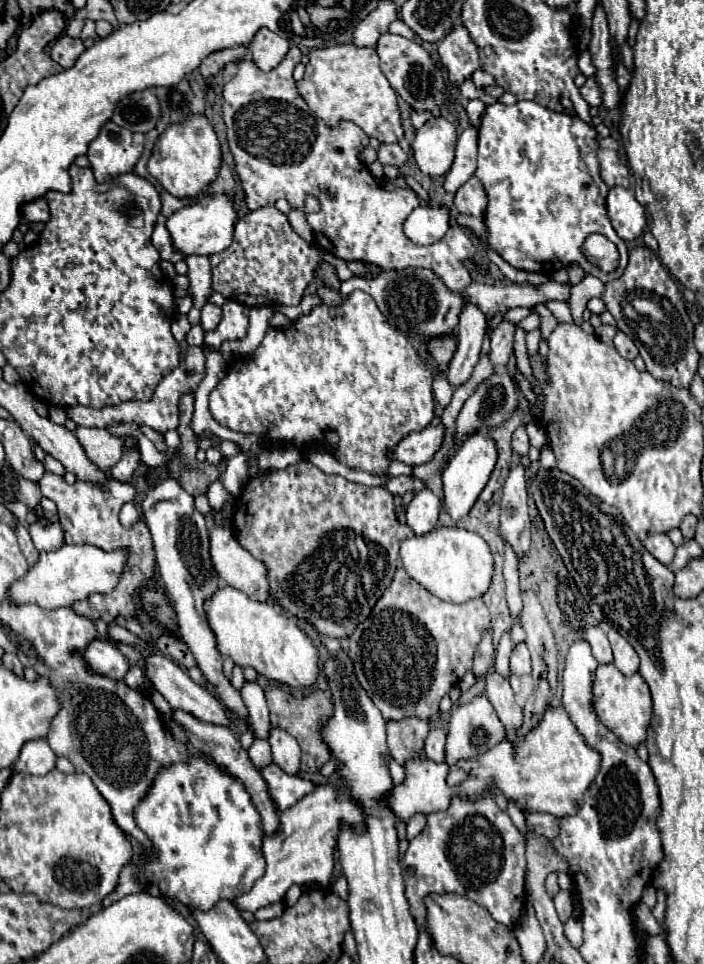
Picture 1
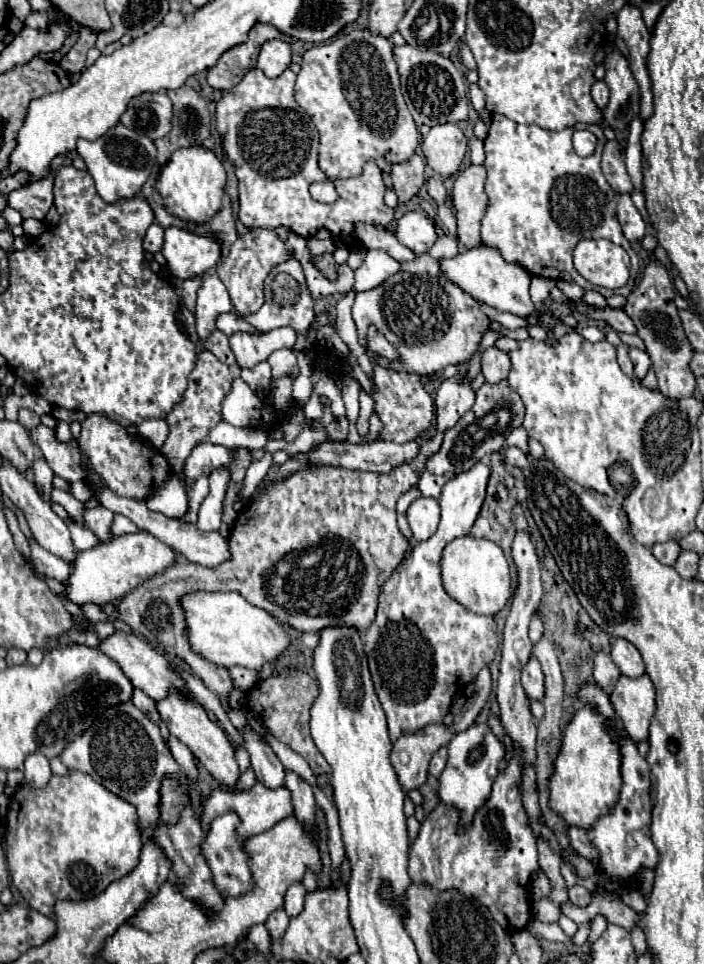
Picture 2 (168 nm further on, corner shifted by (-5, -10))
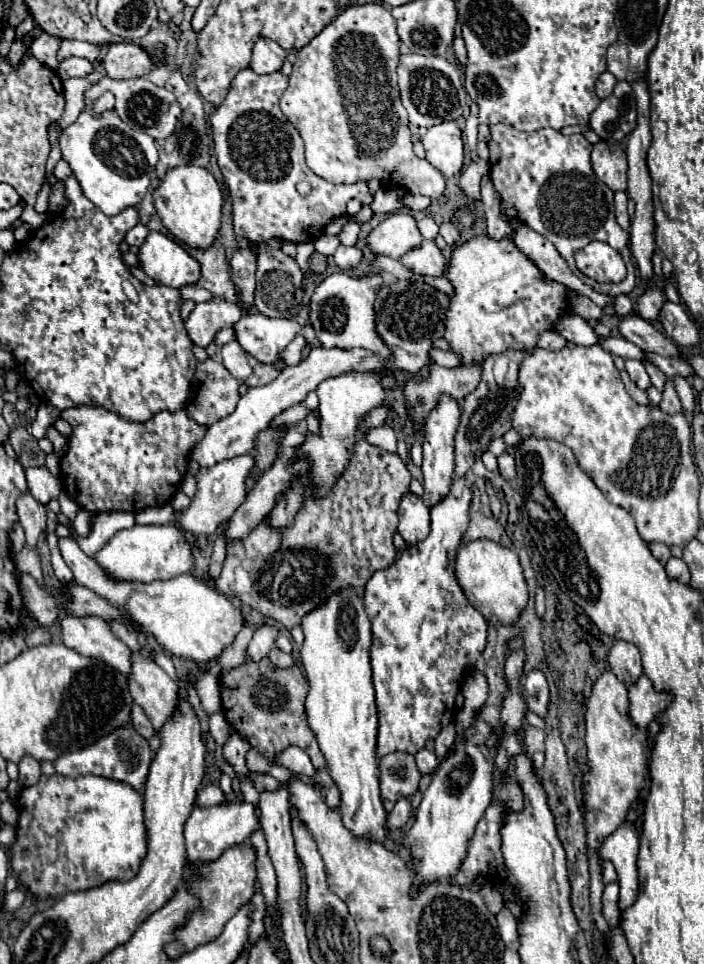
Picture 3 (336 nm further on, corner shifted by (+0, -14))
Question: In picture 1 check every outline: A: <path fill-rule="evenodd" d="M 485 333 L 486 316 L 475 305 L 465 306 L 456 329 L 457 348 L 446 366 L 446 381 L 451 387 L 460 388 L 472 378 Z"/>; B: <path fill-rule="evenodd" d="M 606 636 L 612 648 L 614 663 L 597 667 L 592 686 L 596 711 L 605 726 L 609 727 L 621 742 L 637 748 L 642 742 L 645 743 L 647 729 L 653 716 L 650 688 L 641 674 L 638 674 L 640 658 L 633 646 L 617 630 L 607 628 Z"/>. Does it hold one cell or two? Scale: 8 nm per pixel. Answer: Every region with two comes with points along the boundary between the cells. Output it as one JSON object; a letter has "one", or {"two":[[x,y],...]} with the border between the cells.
{"A":"one","B":{"two":[[614,663],[624,675],[637,673]]}}

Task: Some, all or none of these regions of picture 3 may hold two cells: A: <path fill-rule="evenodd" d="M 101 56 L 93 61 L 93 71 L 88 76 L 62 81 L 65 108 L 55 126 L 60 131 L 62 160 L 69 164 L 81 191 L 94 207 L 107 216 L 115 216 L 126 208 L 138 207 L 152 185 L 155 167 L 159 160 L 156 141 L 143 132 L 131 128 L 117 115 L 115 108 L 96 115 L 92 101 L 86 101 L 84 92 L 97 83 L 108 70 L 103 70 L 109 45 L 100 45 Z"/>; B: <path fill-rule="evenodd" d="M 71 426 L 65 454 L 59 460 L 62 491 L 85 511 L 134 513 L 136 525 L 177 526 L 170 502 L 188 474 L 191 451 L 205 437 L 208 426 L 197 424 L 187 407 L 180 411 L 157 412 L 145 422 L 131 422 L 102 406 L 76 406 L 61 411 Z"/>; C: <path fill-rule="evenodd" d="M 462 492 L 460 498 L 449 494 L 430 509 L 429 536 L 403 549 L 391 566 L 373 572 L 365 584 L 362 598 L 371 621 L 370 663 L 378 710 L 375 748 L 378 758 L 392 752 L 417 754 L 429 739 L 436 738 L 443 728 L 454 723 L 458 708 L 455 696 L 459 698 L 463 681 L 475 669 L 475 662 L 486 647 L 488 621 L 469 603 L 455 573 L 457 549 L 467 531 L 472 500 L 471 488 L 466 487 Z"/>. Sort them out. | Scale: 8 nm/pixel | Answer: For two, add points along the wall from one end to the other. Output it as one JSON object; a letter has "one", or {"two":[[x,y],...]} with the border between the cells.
{"A":{"two":[[86,101],[76,118],[60,131]]},"B":{"two":[[169,504],[164,503],[162,505],[145,507],[133,512]]},"C":"one"}

